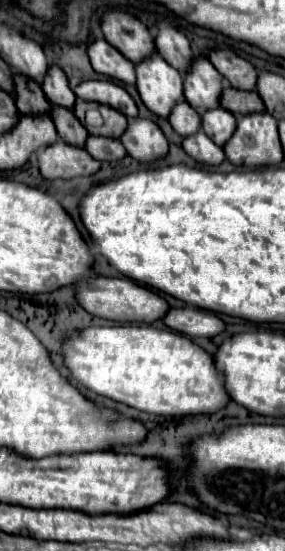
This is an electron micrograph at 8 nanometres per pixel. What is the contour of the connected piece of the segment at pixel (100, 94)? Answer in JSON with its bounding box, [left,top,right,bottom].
[74,81,138,119]

